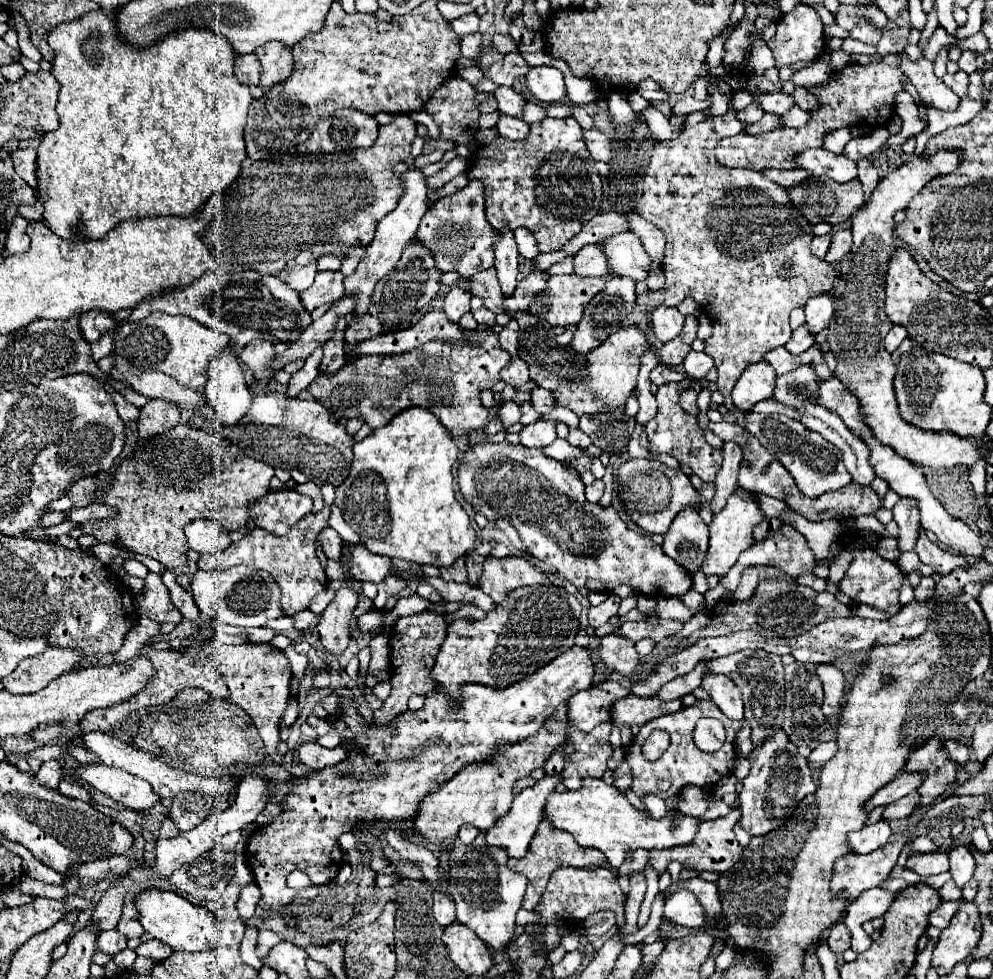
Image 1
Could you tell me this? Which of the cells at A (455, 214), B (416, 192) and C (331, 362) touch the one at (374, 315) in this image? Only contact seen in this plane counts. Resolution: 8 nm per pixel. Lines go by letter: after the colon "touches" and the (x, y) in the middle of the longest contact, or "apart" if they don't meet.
A: touches (431, 253)
B: touches (383, 278)
C: touches (344, 338)

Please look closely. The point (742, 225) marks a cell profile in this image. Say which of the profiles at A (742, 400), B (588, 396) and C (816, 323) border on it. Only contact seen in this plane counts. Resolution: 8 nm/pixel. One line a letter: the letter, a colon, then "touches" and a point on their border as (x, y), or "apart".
A: touches (743, 372)
B: touches (634, 324)
C: touches (815, 295)

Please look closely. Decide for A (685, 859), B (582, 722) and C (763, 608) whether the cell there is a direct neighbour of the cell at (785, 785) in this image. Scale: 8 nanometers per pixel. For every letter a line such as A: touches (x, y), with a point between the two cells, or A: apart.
A: touches (740, 812)
B: apart
C: apart

